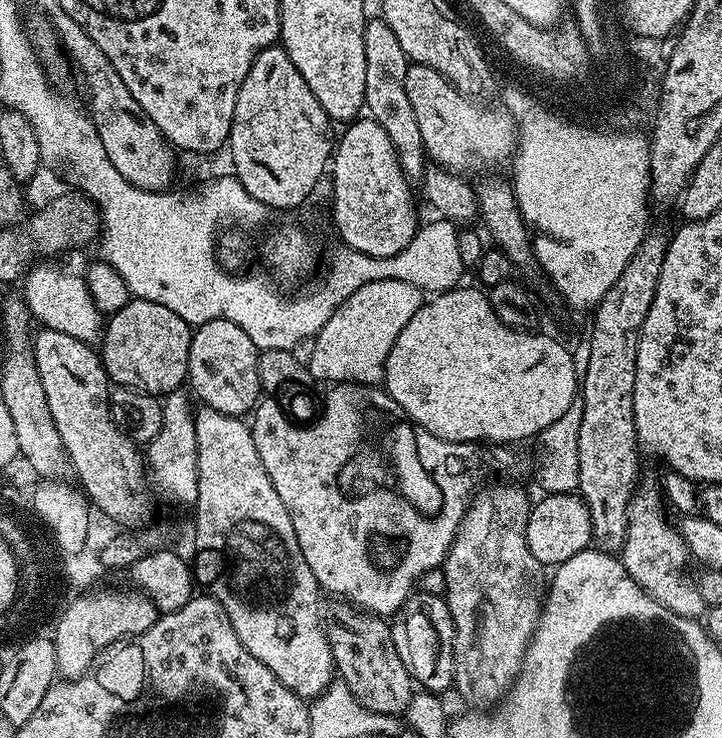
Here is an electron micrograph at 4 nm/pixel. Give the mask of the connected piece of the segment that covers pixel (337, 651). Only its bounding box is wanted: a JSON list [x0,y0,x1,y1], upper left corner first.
[327,604,414,715]

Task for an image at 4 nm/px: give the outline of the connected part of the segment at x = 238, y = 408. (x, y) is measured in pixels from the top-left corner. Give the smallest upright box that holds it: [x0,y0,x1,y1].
[187,320,262,417]

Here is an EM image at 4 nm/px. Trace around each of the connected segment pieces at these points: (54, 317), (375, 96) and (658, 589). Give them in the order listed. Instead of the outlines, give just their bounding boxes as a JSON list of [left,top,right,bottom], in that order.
[[22,263,106,345],[362,19,426,182],[618,487,706,620]]

